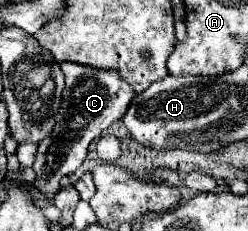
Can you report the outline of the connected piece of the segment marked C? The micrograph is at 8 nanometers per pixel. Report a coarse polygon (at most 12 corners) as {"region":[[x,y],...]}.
{"region":[[61,63],[63,101],[31,187],[53,203],[135,97],[117,71]]}

